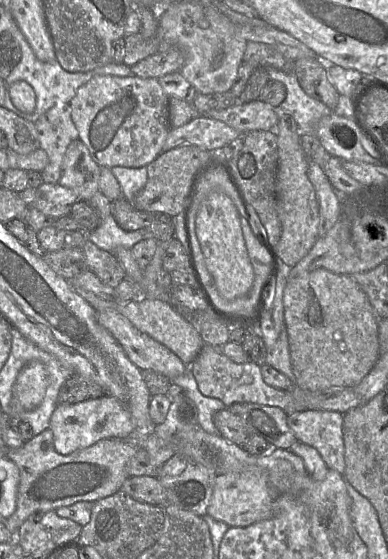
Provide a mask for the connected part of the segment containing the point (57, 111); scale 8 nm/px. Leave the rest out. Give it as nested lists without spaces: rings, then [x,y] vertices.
[[[56,104],[42,114],[34,125],[40,148],[47,153],[49,159],[47,166],[41,172],[43,182],[58,183],[65,151],[72,141],[79,138],[71,118],[70,104]]]

